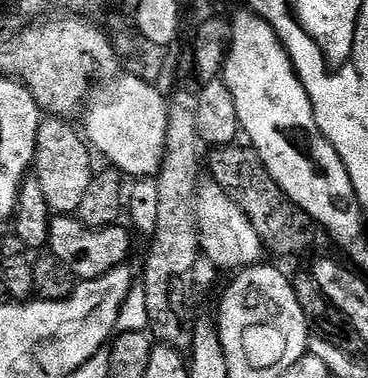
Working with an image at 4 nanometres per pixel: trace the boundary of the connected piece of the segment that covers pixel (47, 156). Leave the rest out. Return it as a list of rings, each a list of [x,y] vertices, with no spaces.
[[[48,116],[42,120],[38,133],[35,176],[41,181],[50,210],[57,215],[73,215],[78,212],[95,174],[92,150],[84,136],[81,133],[79,135],[71,123],[66,118]]]

